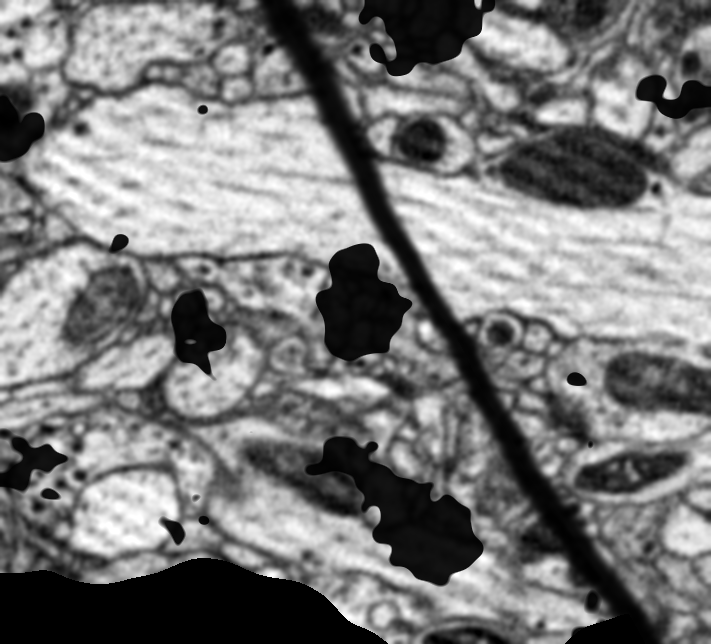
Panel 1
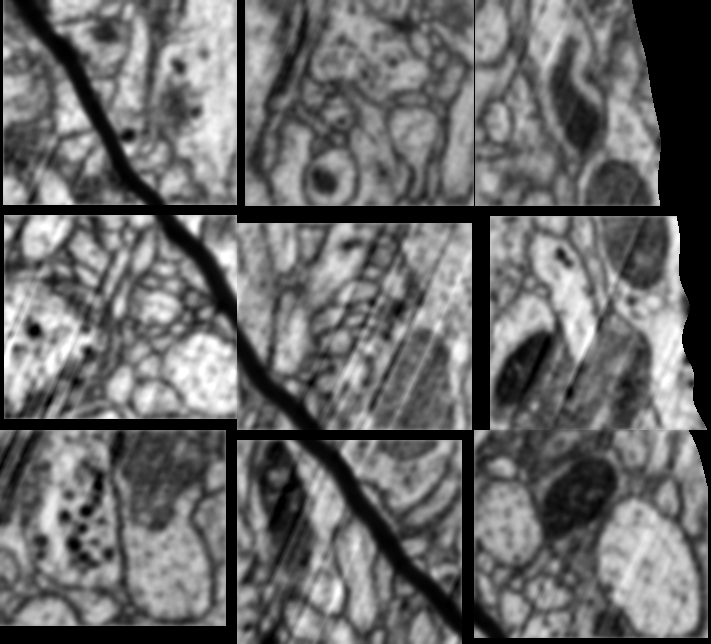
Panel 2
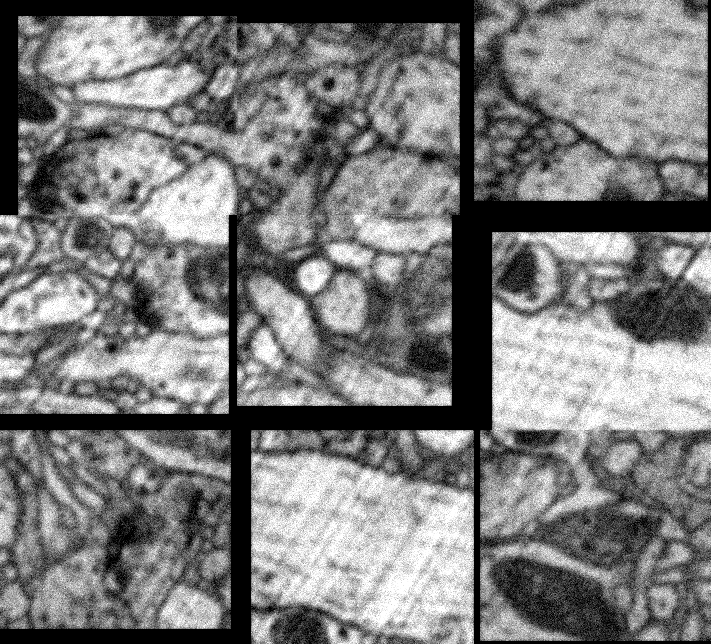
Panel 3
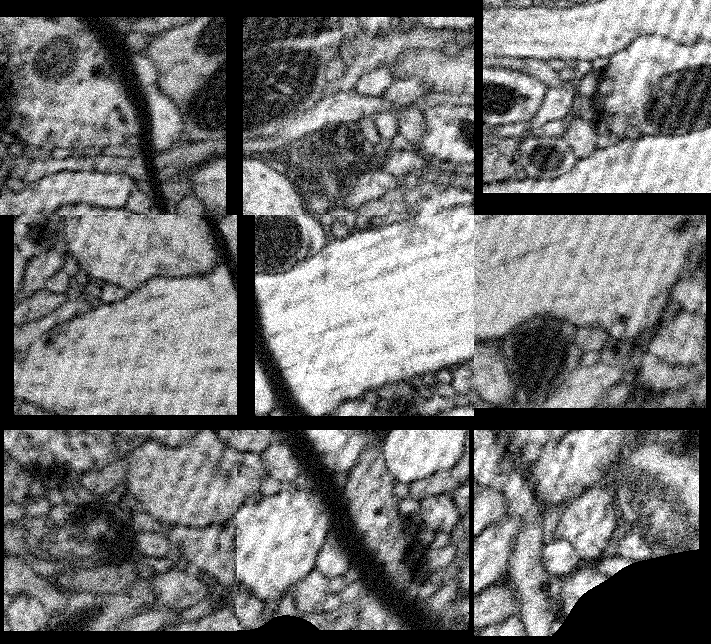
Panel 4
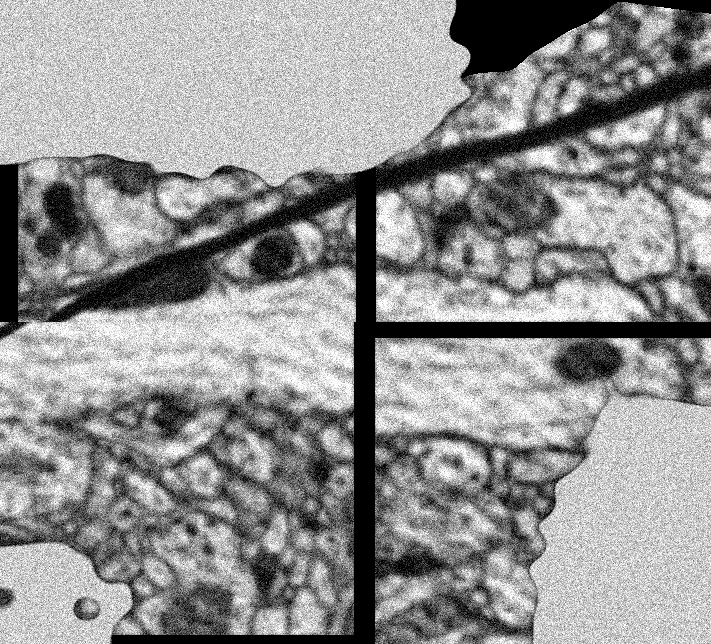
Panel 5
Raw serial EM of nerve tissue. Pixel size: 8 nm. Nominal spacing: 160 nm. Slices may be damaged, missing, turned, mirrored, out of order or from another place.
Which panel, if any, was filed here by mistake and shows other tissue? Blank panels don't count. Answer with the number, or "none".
none

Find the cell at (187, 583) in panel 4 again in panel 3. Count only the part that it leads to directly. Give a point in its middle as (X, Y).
(340, 86)

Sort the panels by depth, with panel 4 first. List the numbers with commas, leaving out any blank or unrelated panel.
4, 3, 1, 5, 2

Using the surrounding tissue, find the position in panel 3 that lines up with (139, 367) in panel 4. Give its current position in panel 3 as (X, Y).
(574, 60)

